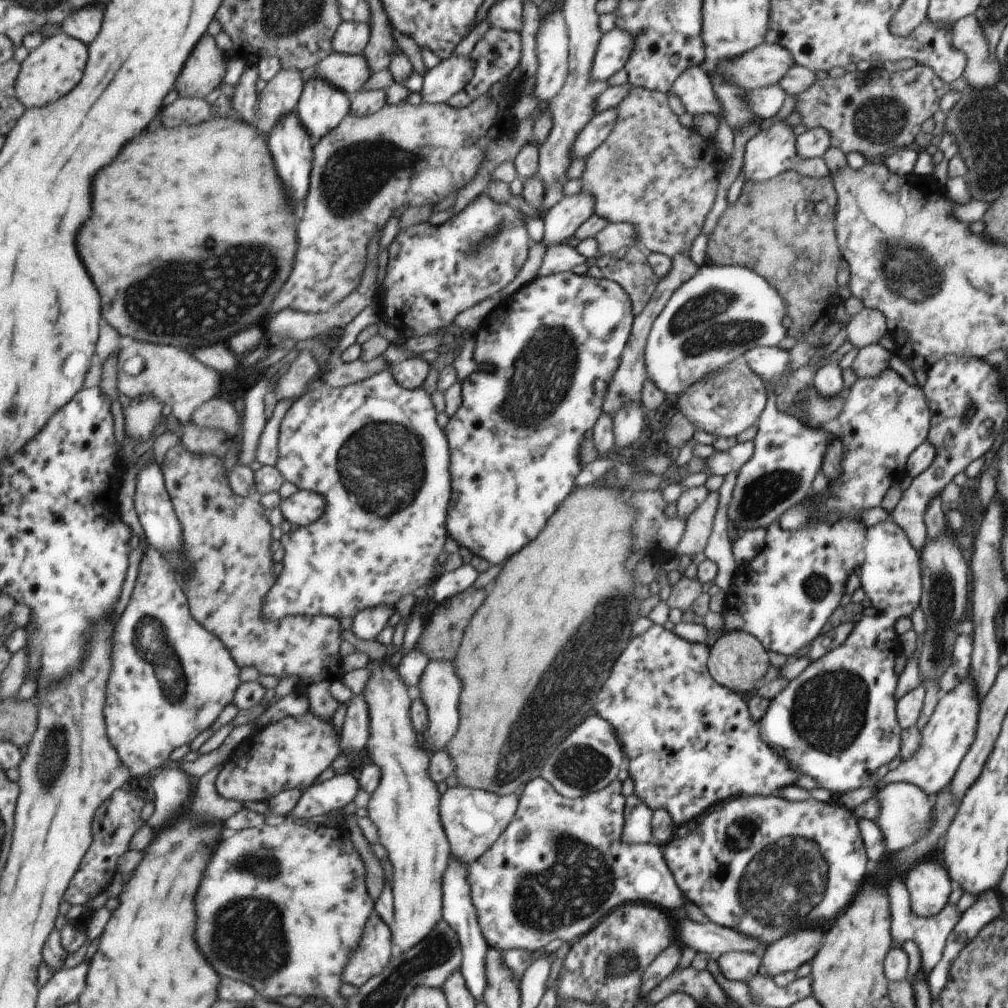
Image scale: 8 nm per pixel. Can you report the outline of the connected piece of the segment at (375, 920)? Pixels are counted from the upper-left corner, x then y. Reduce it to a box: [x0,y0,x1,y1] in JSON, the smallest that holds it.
[344,916,394,986]

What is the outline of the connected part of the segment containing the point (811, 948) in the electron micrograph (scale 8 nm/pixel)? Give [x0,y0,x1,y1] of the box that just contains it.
[764,928,825,977]

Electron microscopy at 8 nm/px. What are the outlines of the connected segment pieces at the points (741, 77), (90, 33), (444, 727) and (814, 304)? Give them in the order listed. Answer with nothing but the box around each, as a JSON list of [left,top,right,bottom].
[[716,42,795,90],[62,6,104,44],[418,660,462,750],[707,171,841,347]]

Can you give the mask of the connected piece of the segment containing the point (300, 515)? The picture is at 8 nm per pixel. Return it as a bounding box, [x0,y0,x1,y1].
[281,489,328,527]

